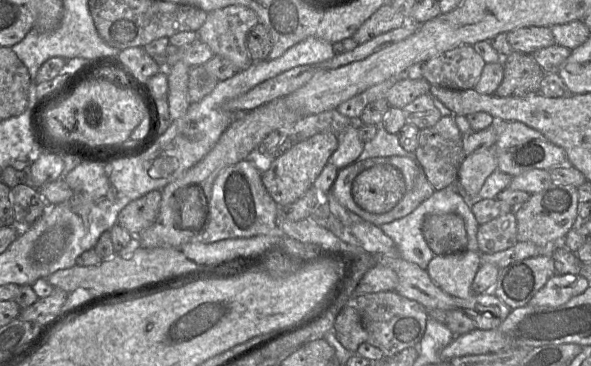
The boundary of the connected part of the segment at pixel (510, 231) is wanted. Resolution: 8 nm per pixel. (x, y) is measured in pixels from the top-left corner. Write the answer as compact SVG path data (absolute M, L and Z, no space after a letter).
M514 212L479 225L477 242L481 254L494 254L514 246L518 242Z

